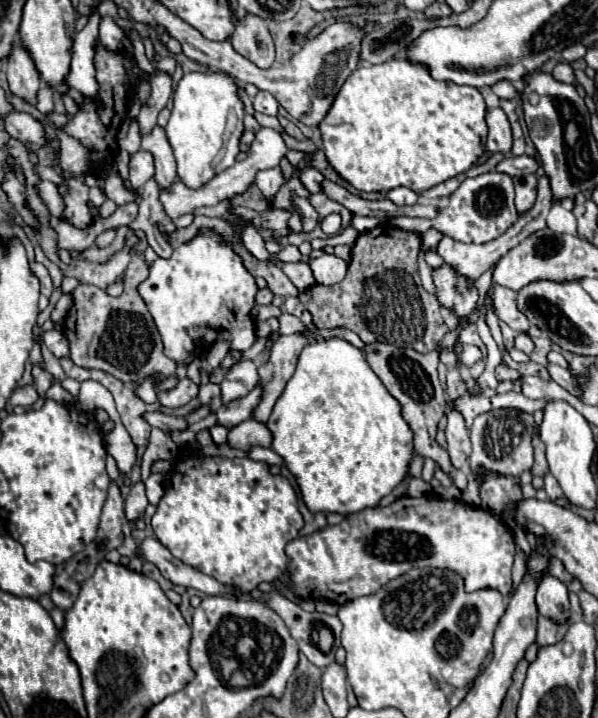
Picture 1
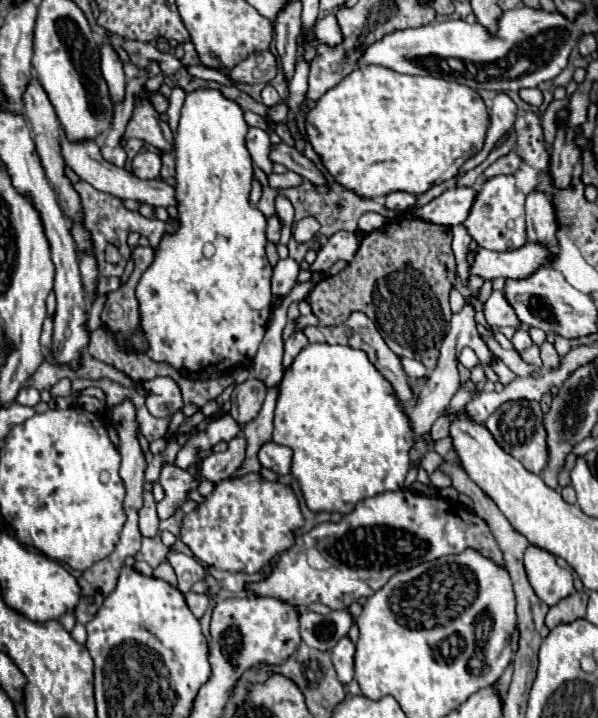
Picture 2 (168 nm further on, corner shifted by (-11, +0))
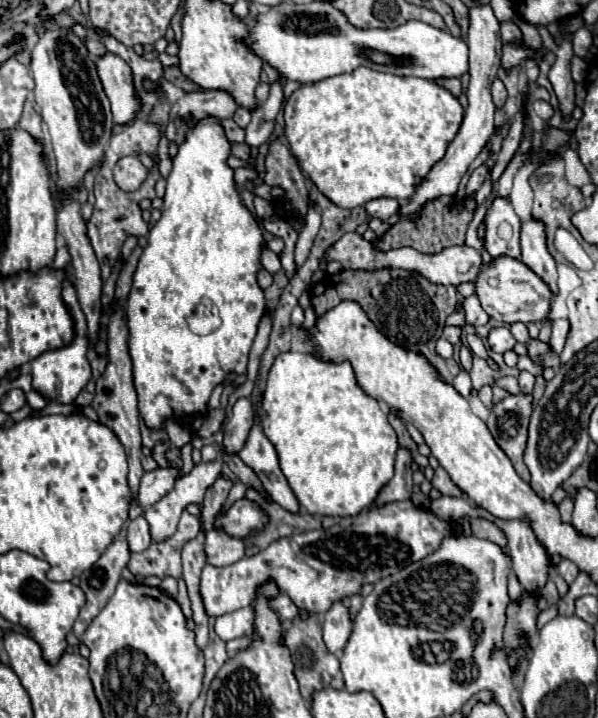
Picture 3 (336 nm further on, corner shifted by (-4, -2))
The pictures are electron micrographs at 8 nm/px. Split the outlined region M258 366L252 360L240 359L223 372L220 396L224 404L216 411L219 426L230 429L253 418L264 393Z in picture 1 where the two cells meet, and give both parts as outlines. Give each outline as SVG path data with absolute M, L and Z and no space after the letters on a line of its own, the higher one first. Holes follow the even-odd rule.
M240 359L235 361L226 372L223 372L224 379L220 384L220 396L224 403L230 403L230 401L248 395L255 388L255 385L260 382L258 366L252 360Z
M258 382L248 395L239 397L237 400L230 401L230 403L224 403L216 411L218 425L230 429L243 423L243 421L247 421L247 419L252 419L253 412L261 403L263 393L263 385Z

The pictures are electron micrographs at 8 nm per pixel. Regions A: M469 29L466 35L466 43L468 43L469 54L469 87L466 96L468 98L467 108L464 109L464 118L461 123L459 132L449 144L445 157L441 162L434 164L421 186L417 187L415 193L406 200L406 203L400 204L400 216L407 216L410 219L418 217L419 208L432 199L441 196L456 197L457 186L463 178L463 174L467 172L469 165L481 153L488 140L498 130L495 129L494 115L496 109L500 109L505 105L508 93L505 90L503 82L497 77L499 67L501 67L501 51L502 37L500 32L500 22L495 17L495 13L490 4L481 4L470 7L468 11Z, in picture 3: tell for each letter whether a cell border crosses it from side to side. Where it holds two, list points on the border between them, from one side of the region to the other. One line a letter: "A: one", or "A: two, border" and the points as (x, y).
A: two, border (497, 78), (490, 86), (491, 99), (496, 108)

